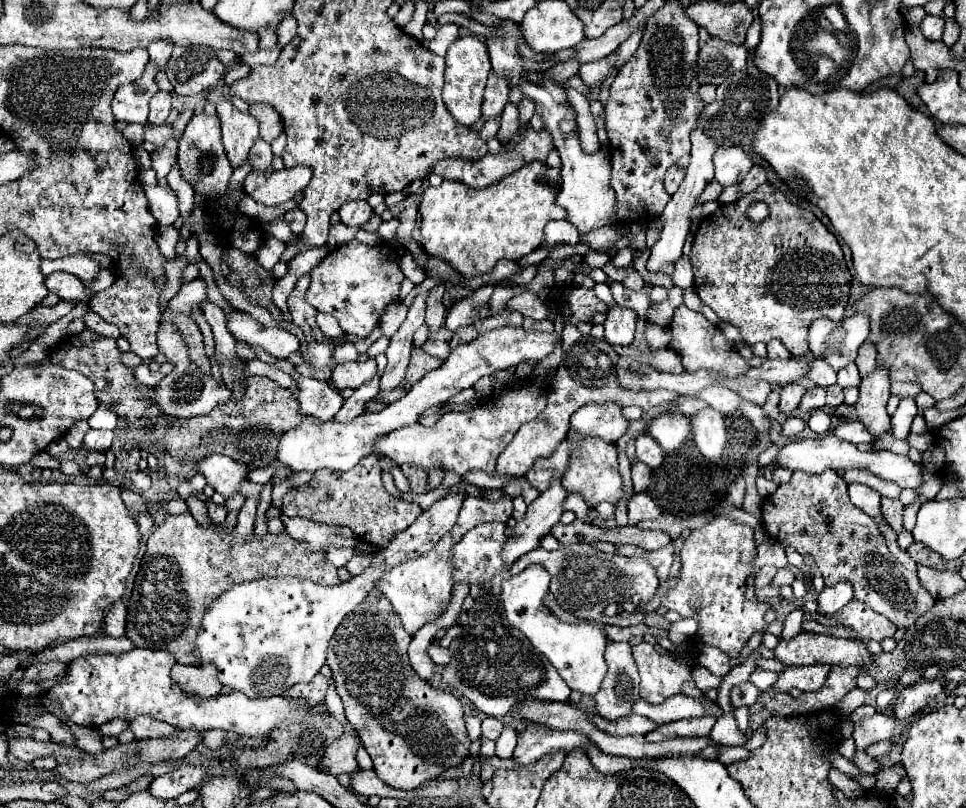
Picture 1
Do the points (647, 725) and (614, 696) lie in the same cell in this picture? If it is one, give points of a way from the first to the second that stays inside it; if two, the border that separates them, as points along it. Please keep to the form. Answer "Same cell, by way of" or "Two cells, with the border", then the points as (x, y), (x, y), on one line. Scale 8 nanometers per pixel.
Two cells, with the border (596, 713), (598, 714), (598, 717), (605, 718), (606, 721), (618, 722), (621, 718), (629, 717), (633, 712)

